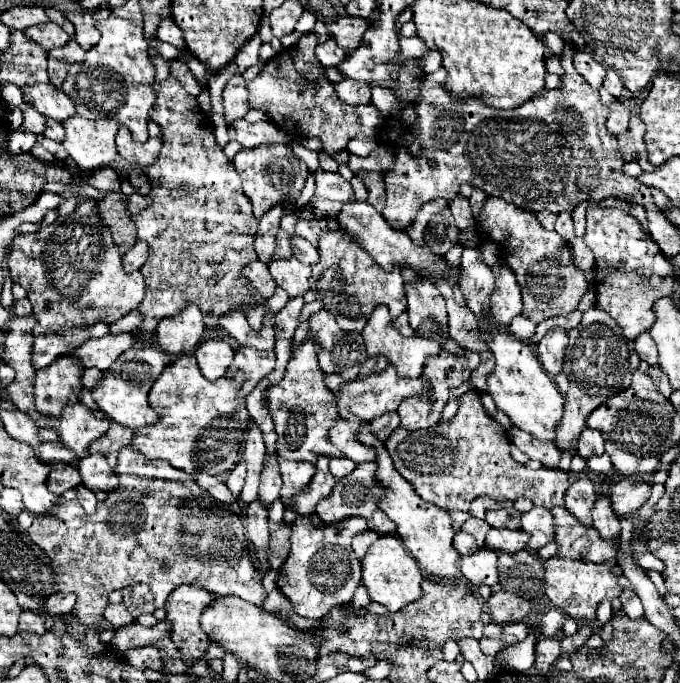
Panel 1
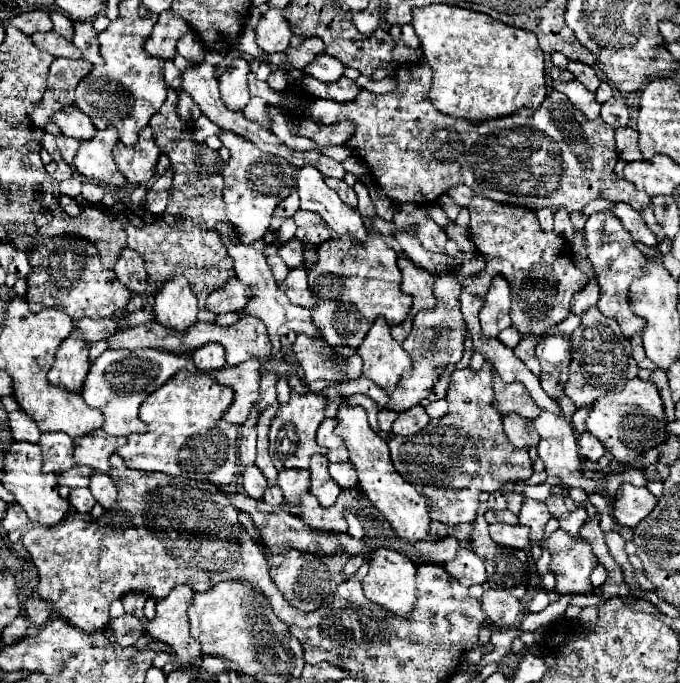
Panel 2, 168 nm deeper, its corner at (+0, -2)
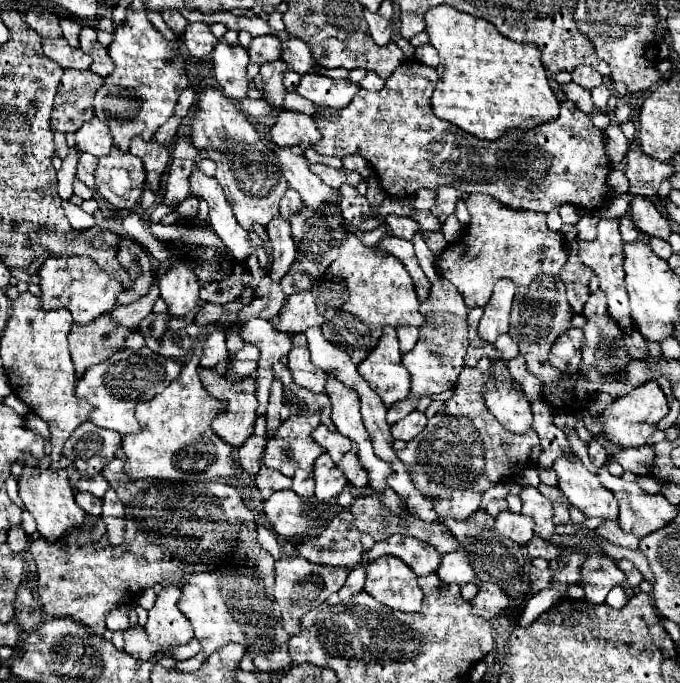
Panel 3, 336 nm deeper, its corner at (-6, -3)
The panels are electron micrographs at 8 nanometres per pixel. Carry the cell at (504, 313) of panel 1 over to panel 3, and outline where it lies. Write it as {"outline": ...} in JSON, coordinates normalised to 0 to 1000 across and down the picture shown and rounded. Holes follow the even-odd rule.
{"outline":[[[747,407],[732,410],[721,442],[712,448],[712,463],[706,469],[703,489],[709,498],[726,501],[735,489],[747,486],[753,436],[756,436],[756,413],[750,413]]]}

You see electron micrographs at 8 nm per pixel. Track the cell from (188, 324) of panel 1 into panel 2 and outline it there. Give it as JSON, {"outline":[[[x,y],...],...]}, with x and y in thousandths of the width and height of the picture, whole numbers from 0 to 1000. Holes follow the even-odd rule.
{"outline":[[[247,406],[226,435],[229,470],[241,479],[274,485],[288,473],[291,441],[271,406]]]}

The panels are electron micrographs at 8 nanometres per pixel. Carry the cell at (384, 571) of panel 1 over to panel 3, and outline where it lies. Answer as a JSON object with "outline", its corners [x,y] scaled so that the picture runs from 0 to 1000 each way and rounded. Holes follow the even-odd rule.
{"outline":[[[559,814],[538,829],[535,864],[571,890],[579,890],[588,896],[615,896],[621,887],[621,864],[618,864],[612,846],[615,843],[609,840],[609,835],[603,835],[588,817]]]}

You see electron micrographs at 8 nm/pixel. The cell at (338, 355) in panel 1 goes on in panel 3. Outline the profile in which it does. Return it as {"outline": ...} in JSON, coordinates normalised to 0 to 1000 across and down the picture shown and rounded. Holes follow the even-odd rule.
{"outline":[[[432,507],[424,518],[424,539],[432,551],[432,559],[459,571],[459,574],[476,574],[476,565],[482,559],[482,548],[459,536],[456,530],[456,512]]]}

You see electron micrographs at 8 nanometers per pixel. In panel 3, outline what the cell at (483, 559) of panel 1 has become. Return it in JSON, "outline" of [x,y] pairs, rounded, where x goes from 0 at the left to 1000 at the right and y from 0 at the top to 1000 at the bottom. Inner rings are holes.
{"outline":[[[674,802],[671,808],[653,811],[650,826],[641,835],[641,840],[650,846],[650,852],[676,855],[676,858],[697,852],[697,846],[700,846],[700,837],[688,820],[688,808],[679,802]]]}

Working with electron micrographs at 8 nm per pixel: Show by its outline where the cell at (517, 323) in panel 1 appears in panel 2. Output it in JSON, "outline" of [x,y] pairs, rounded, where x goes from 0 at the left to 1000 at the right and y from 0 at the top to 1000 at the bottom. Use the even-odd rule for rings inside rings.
{"outline":[[[747,479],[747,482],[741,482],[741,485],[732,490],[732,499],[735,499],[738,505],[747,505],[750,511],[756,511],[756,508],[762,505],[762,499],[765,499],[765,488],[762,488],[759,482]]]}

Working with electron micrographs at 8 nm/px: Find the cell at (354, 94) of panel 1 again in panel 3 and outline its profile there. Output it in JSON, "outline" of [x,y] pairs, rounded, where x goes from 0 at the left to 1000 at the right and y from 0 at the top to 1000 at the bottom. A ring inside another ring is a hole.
{"outline":[[[447,108],[438,126],[438,138],[450,146],[462,149],[465,155],[485,155],[485,158],[506,158],[518,143],[526,138],[529,123],[518,117],[491,117],[471,108]]]}

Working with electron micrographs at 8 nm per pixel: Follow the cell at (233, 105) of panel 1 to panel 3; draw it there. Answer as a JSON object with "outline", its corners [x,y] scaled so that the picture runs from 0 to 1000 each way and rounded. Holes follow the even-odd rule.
{"outline":[[[321,61],[315,70],[315,114],[332,143],[353,149],[365,141],[362,100],[368,94],[365,76],[353,64]]]}

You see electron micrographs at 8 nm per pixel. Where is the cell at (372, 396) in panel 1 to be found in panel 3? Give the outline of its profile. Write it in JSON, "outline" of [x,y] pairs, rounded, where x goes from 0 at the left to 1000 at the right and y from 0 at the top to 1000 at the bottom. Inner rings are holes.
{"outline":[[[641,410],[632,422],[632,436],[618,445],[618,457],[626,466],[618,480],[618,495],[612,507],[594,518],[594,536],[603,545],[603,577],[606,580],[635,580],[665,568],[676,551],[682,536],[682,521],[688,512],[688,474],[685,460],[688,451],[682,445],[679,430],[662,413]]]}

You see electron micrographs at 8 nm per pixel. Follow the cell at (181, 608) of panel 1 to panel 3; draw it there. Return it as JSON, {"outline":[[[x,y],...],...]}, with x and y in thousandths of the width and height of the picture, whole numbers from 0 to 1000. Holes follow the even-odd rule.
{"outline":[[[241,861],[224,893],[218,893],[218,911],[212,917],[218,937],[235,946],[268,946],[285,934],[279,908],[262,893],[268,864]]]}

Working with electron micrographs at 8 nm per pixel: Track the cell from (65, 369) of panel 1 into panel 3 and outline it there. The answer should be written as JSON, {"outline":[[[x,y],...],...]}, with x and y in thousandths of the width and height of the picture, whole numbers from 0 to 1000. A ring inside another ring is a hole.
{"outline":[[[159,460],[126,477],[109,474],[100,501],[112,536],[112,551],[121,553],[129,539],[153,530],[156,524],[162,524],[162,518],[174,515],[174,510],[182,507],[185,492],[188,483],[179,483],[179,477],[168,477]]]}

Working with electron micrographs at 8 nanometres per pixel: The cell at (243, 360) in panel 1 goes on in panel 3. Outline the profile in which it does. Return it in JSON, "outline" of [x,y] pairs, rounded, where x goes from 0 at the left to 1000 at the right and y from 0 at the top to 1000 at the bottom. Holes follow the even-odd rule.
{"outline":[[[294,539],[294,553],[297,553],[300,565],[309,571],[309,577],[315,577],[318,583],[326,583],[326,586],[335,589],[335,597],[315,612],[312,630],[324,641],[338,647],[341,653],[356,653],[362,647],[362,641],[371,635],[374,618],[376,618],[379,586],[376,586],[376,559],[374,559],[374,553],[365,551],[365,553],[356,553],[353,559],[338,559],[329,551],[321,551],[321,545],[315,545],[309,539]]]}

